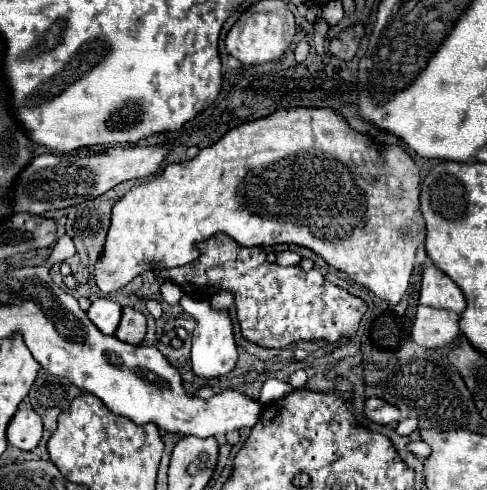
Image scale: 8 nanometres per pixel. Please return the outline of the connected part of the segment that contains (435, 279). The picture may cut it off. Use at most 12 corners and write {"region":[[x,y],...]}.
{"region":[[434,264],[424,266],[420,302],[462,314],[466,298]]}

